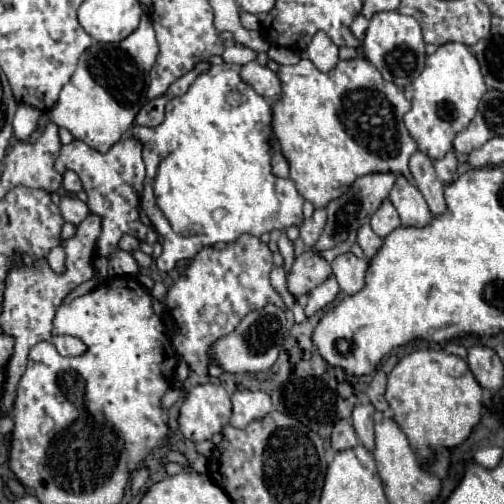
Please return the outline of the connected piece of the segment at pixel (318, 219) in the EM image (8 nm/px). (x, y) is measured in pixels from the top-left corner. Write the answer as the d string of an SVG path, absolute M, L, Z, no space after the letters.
M324 208L314 210L312 218L304 220L304 222L300 224L300 236L302 236L302 240L304 240L304 244L306 244L308 248L314 246L314 242L318 240L318 234L322 234L322 226L324 226L324 224L326 224L326 210L324 210Z

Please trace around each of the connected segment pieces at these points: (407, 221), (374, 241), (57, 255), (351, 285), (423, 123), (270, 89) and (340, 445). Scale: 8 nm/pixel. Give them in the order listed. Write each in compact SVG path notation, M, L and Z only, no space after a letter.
M398 176L394 182L394 188L388 196L394 204L394 208L400 214L400 220L404 226L426 226L432 220L432 212L418 190L416 184L408 182L404 176Z
M369 224L358 228L357 243L362 248L366 258L371 260L383 244L383 239L377 236Z
M56 246L56 248L50 250L50 254L46 256L46 260L48 260L48 264L50 264L50 268L52 268L54 272L64 272L64 258L66 258L66 254L64 254L64 248L62 248L62 246Z
M346 252L342 254L342 258L334 258L330 266L344 296L356 294L364 286L364 276L368 268L366 260L360 260L352 252Z
M442 44L432 56L428 56L424 72L404 88L404 94L412 104L404 114L404 122L408 134L416 140L418 150L426 152L432 160L450 152L454 136L470 124L484 92L486 84L480 64L464 44Z
M248 62L240 70L240 78L246 84L250 84L256 94L260 94L260 96L264 96L268 100L278 100L278 96L280 96L280 80L266 66L260 66L258 62Z
M340 420L332 428L332 448L334 450L346 450L354 448L358 444L358 438L354 434L354 428L348 420Z

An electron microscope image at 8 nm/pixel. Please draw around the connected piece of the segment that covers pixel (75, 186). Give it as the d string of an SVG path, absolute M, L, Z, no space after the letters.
M68 170L68 172L64 172L64 182L62 182L62 186L64 186L64 190L66 192L70 192L70 194L76 194L76 192L80 192L82 190L82 184L80 184L80 178L78 178L78 174L76 172L72 172L72 170Z

